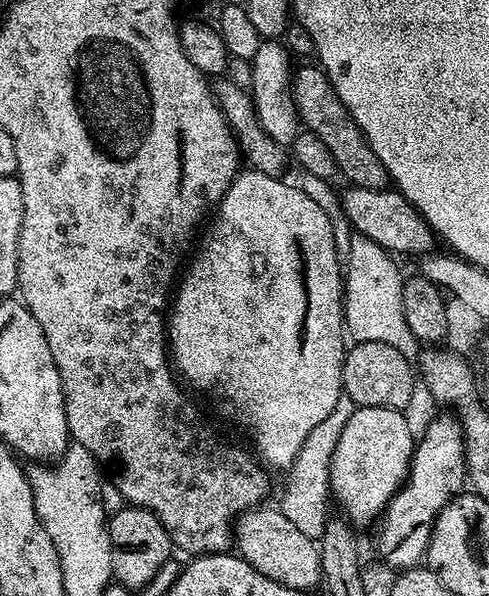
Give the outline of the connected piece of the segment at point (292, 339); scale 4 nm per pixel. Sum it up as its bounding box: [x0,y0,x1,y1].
[166,169,346,473]

